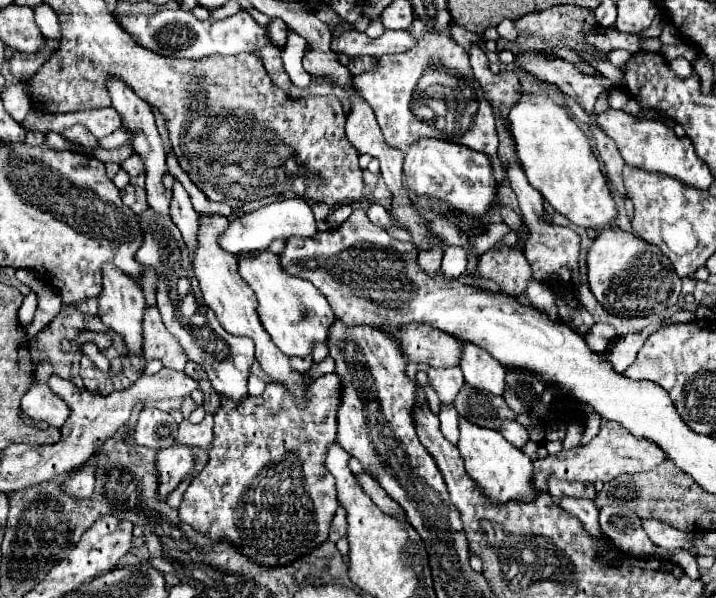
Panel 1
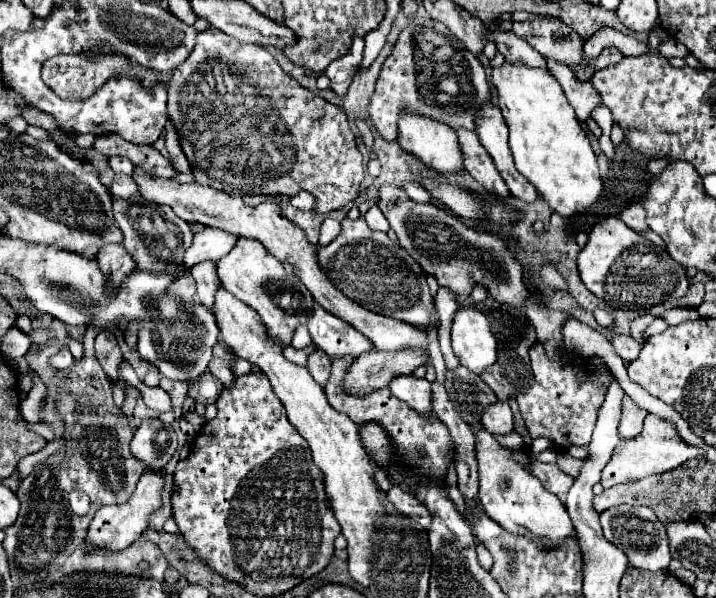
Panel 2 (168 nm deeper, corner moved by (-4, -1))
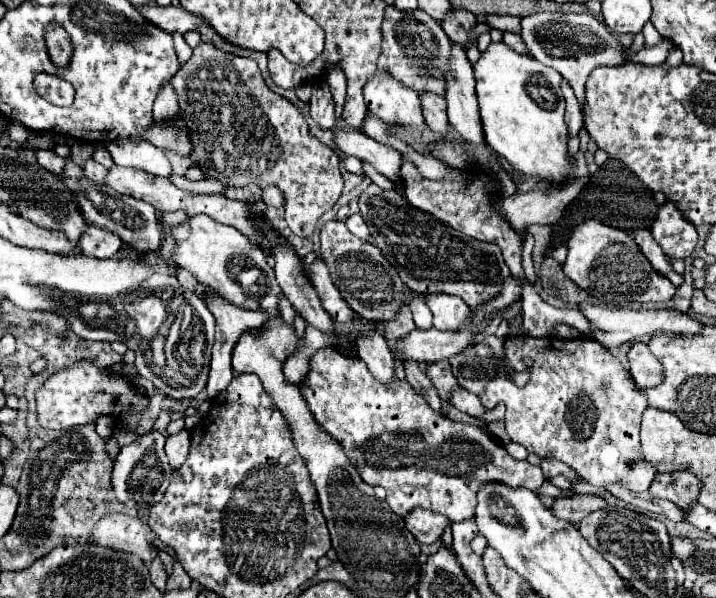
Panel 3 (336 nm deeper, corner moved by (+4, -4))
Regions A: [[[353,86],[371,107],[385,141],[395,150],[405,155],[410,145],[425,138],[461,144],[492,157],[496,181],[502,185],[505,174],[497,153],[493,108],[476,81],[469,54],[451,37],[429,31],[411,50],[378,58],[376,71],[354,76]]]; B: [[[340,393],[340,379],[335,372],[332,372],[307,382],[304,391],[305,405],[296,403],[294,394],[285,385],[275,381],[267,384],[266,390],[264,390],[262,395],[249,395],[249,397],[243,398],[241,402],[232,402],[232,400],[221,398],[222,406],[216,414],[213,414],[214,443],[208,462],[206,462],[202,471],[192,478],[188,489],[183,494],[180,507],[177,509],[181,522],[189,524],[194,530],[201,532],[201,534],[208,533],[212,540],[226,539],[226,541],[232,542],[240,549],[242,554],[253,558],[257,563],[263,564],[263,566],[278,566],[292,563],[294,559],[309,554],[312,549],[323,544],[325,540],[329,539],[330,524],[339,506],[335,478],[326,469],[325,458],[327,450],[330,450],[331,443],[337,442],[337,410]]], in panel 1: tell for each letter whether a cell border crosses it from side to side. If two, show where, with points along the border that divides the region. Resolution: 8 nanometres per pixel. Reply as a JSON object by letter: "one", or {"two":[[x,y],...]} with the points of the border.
{"A":"one","B":"one"}

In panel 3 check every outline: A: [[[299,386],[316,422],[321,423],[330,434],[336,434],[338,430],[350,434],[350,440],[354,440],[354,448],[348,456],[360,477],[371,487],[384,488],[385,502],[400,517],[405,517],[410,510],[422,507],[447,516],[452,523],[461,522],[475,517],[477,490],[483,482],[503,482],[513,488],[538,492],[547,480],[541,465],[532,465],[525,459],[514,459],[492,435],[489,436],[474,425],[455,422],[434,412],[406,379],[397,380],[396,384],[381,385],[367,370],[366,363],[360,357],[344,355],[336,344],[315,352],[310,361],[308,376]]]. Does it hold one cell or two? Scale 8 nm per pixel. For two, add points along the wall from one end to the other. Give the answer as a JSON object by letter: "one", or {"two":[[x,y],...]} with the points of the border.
{"A":"one"}

